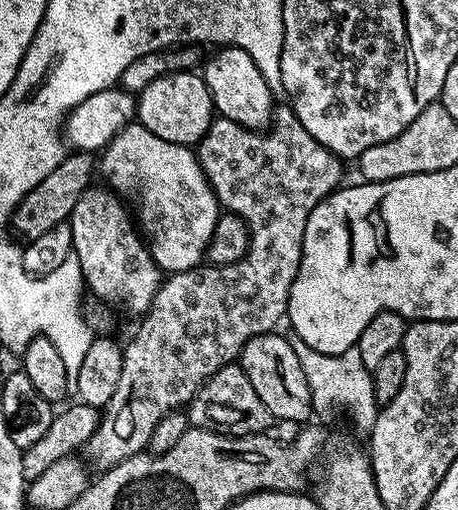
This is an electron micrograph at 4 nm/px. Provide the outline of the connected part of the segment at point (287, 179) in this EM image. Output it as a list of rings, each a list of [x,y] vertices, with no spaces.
[[[283,107],[283,109],[276,108],[274,110],[273,120],[270,122],[269,128],[266,131],[244,129],[243,126],[233,123],[228,117],[216,116],[215,120],[211,122],[209,131],[197,146],[197,156],[199,158],[199,165],[203,168],[203,173],[207,176],[207,181],[211,184],[211,190],[215,193],[215,198],[219,200],[220,206],[224,210],[235,213],[247,225],[247,230],[250,233],[247,253],[235,265],[200,267],[198,269],[190,269],[184,273],[172,273],[159,286],[157,295],[151,300],[150,309],[147,310],[145,316],[140,320],[144,321],[140,323],[139,330],[132,335],[131,342],[125,345],[123,349],[123,366],[121,367],[121,379],[117,379],[117,391],[113,391],[113,399],[109,399],[109,403],[102,410],[97,431],[93,431],[93,435],[85,446],[85,454],[87,453],[88,457],[86,457],[86,460],[89,462],[90,468],[95,471],[106,471],[113,468],[117,463],[121,463],[133,455],[144,452],[150,446],[153,427],[157,427],[157,423],[161,423],[161,419],[165,419],[165,415],[182,410],[195,397],[195,392],[218,369],[238,362],[239,354],[243,352],[245,343],[249,343],[249,339],[253,339],[262,333],[272,332],[278,326],[275,324],[279,320],[281,322],[284,320],[287,312],[287,296],[291,293],[291,284],[294,283],[295,277],[299,273],[299,264],[303,258],[305,223],[309,219],[313,207],[317,207],[319,201],[323,201],[330,193],[340,188],[342,181],[339,180],[343,177],[343,169],[339,166],[342,165],[340,158],[336,157],[334,153],[329,152],[325,147],[321,147],[321,143],[317,143],[313,139],[313,135],[309,135],[309,131],[305,131],[305,127],[301,127],[297,115],[289,107]]]

